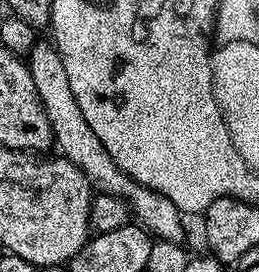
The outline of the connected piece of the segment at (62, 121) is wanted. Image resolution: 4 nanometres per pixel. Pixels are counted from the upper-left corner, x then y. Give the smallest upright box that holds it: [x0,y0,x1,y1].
[27,39,185,242]

